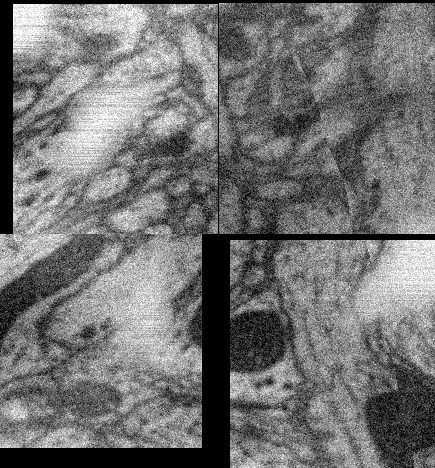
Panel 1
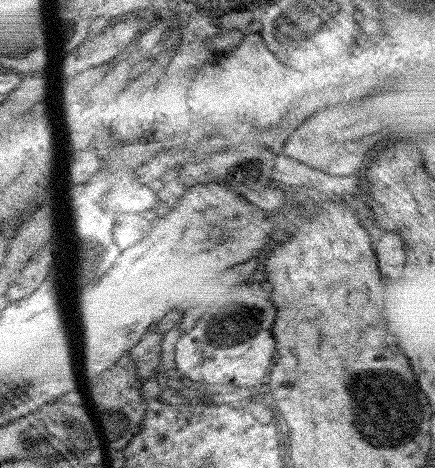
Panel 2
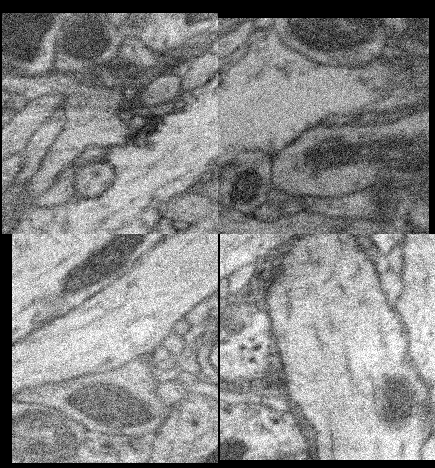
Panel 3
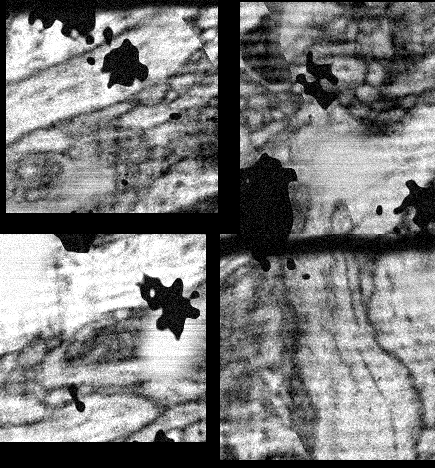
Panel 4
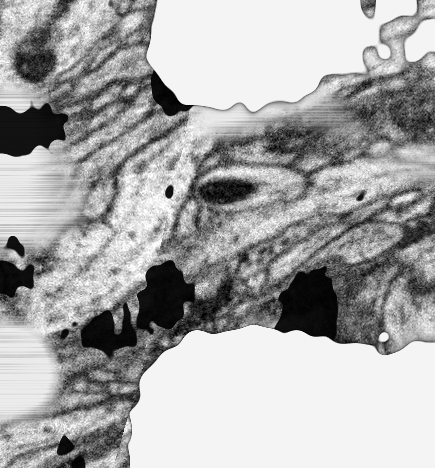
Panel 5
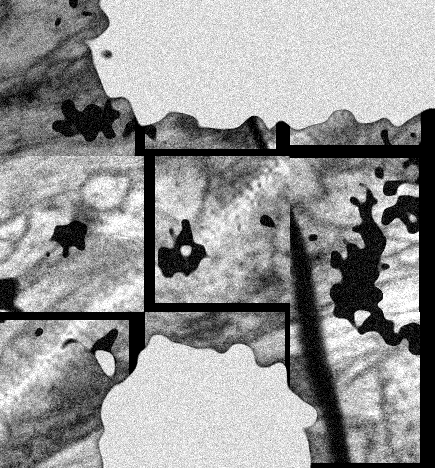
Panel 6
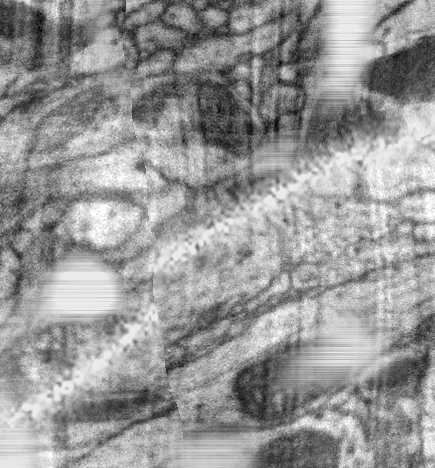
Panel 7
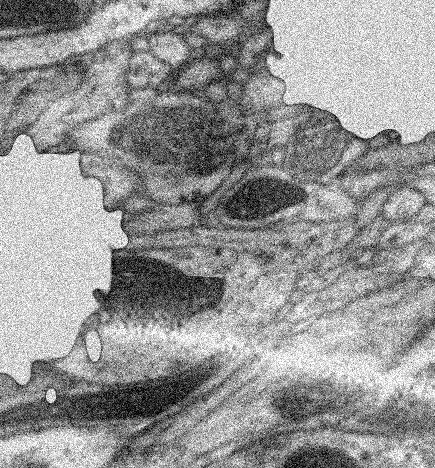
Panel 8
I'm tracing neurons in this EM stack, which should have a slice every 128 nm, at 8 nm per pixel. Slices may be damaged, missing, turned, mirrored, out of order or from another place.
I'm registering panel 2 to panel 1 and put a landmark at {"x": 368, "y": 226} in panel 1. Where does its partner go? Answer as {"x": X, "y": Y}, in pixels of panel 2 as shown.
{"x": 384, "y": 243}

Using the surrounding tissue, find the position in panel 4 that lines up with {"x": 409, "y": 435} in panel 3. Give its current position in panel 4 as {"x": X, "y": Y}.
{"x": 406, "y": 420}

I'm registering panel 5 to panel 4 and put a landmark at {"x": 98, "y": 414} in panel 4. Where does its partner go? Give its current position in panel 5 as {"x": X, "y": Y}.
{"x": 323, "y": 187}

